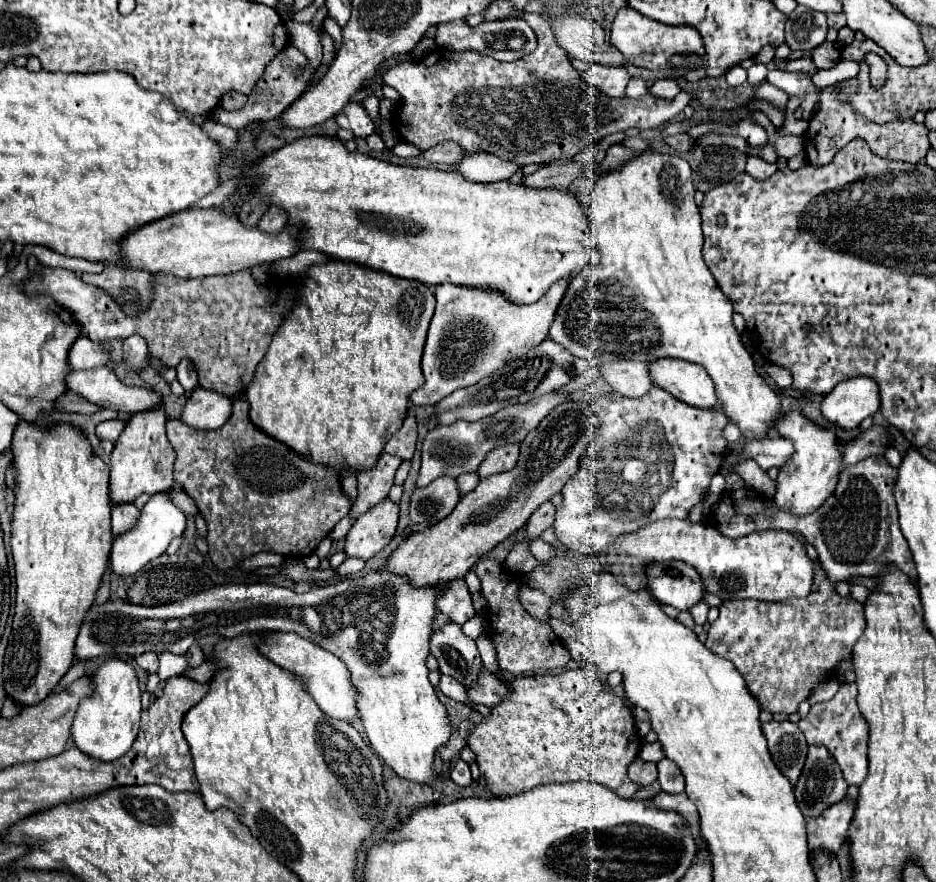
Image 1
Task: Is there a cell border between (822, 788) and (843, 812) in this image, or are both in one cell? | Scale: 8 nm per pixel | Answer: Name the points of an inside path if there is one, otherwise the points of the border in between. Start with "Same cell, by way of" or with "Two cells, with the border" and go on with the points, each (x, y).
Two cells, with the border (806, 817), (818, 816), (825, 808), (831, 807), (847, 797)

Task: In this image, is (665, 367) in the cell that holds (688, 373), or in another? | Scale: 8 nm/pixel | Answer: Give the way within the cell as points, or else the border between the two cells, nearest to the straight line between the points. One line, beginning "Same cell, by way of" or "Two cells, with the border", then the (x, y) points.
Same cell, by way of (677, 375)

